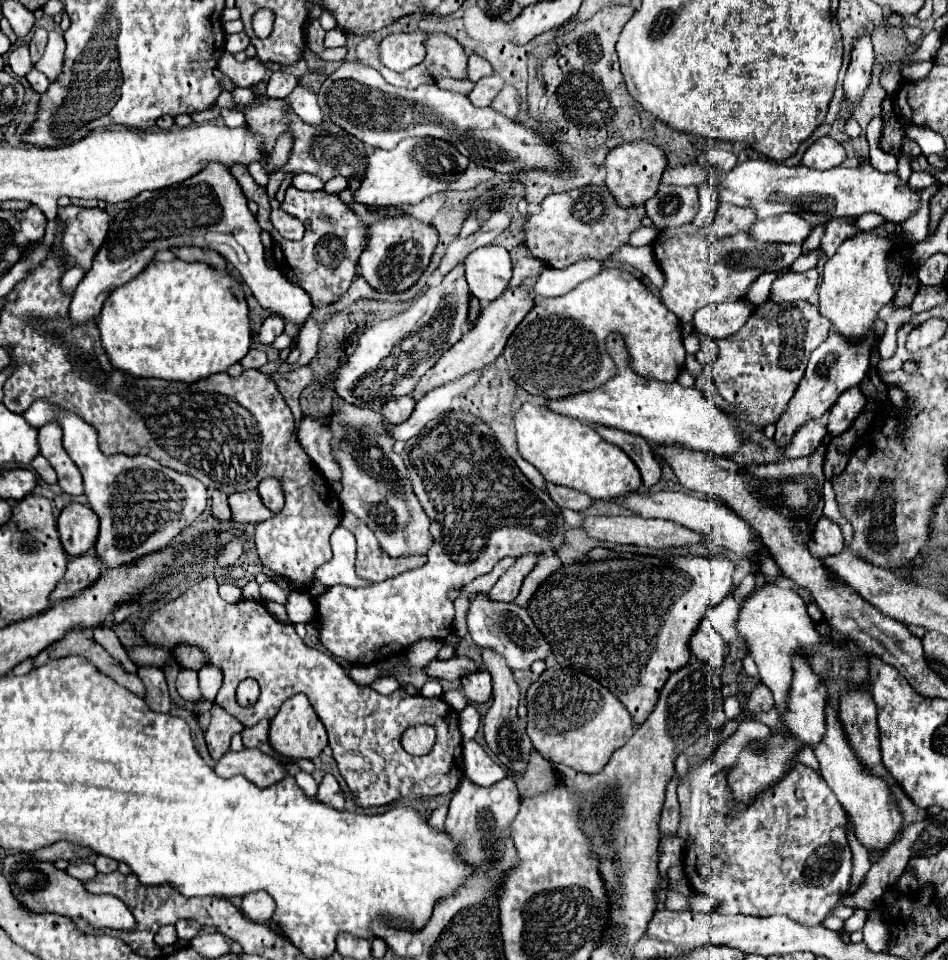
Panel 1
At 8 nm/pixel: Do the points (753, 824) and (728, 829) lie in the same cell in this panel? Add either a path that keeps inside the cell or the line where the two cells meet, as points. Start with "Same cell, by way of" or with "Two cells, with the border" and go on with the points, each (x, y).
Same cell, by way of (741, 820)

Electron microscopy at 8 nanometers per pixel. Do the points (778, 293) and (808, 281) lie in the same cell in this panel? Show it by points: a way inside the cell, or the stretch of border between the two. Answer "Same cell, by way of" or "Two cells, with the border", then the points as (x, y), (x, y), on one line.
Same cell, by way of (798, 292)

